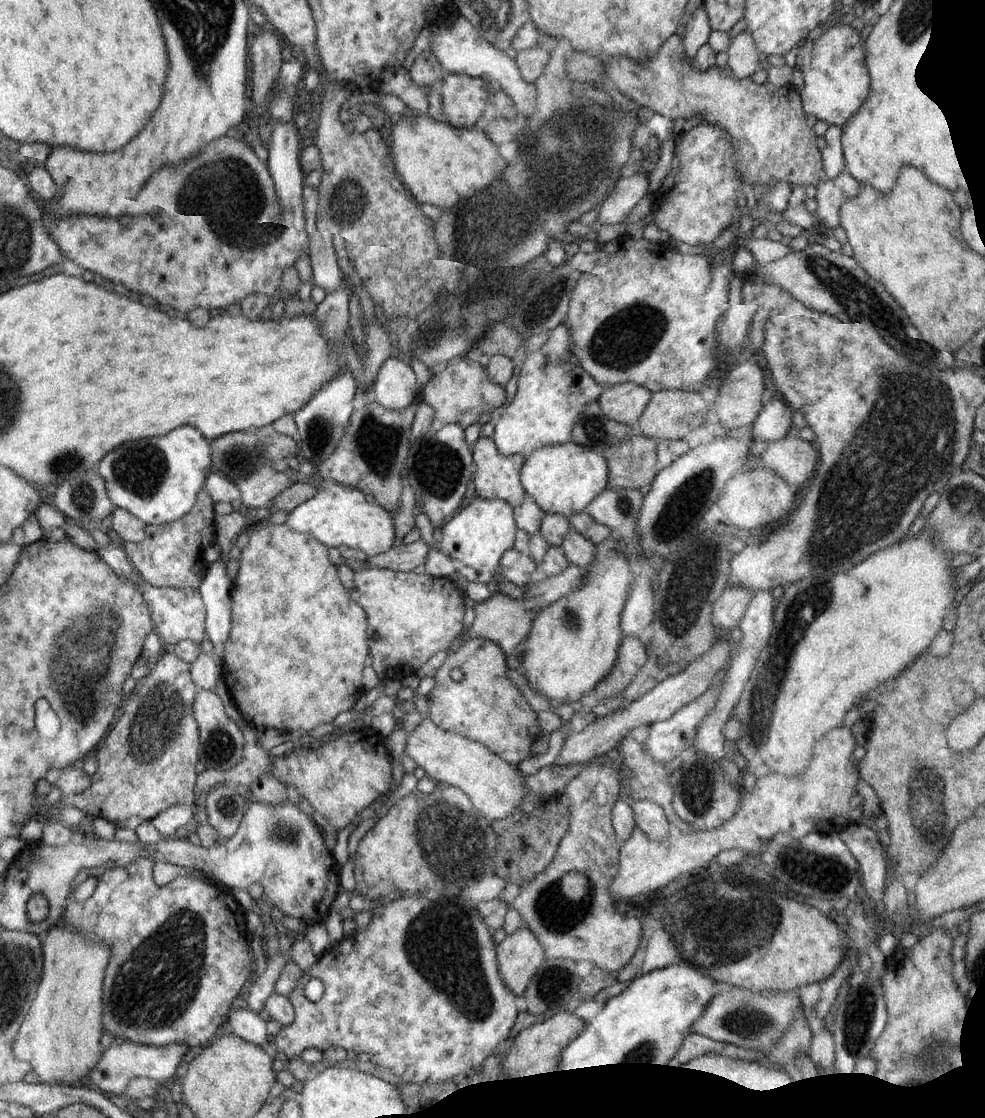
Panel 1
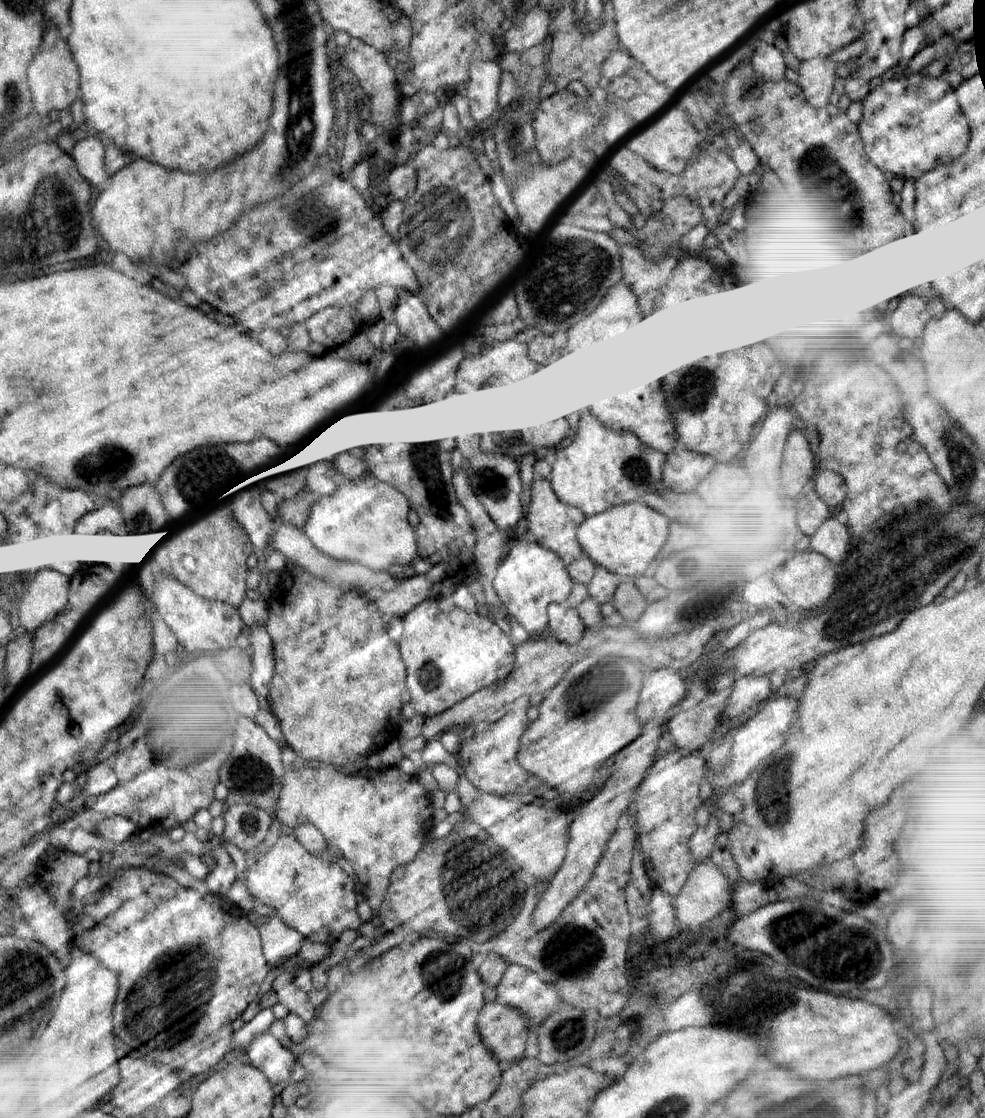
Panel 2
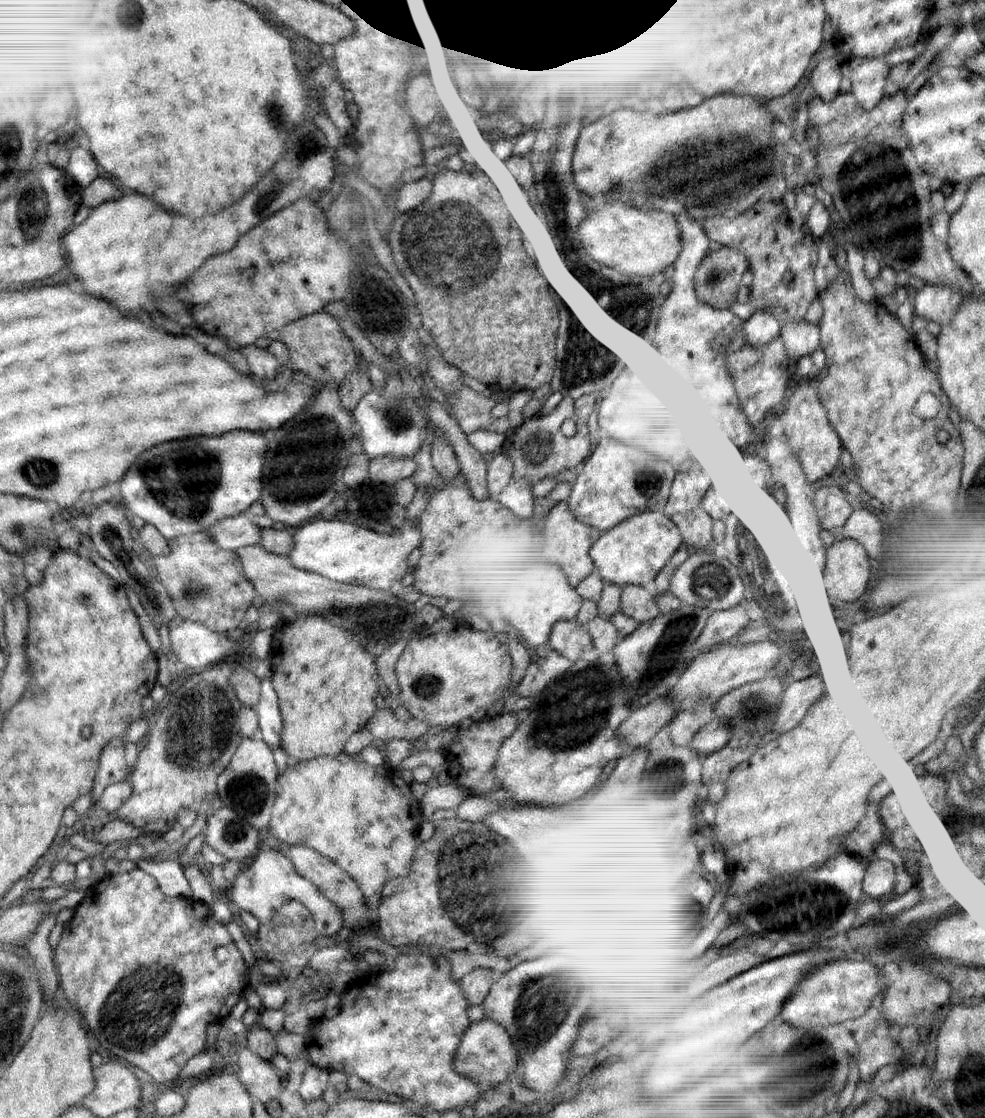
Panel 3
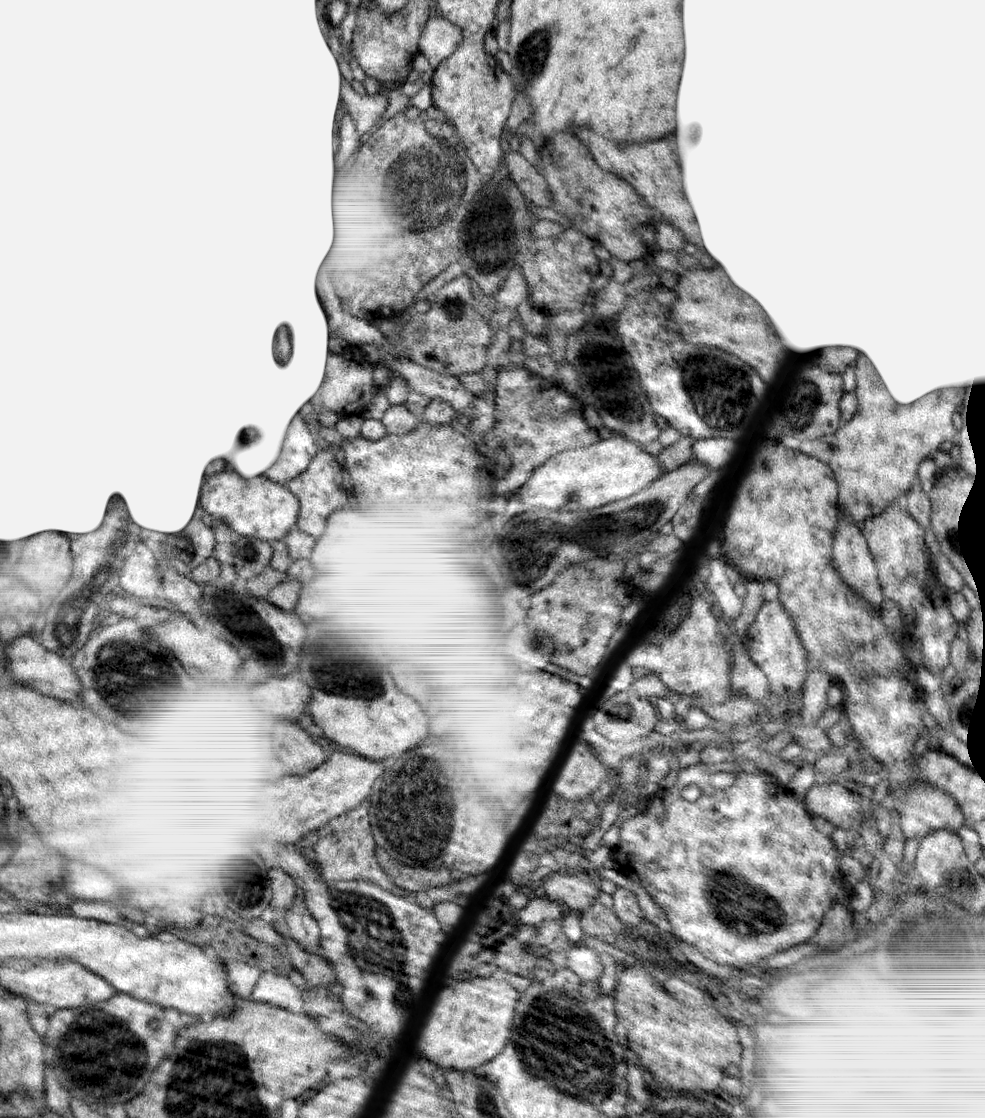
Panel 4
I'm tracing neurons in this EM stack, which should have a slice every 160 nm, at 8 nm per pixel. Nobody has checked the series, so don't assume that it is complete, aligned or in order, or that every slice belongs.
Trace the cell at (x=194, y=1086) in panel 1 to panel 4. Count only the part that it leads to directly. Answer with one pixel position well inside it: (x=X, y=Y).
(x=676, y=1043)

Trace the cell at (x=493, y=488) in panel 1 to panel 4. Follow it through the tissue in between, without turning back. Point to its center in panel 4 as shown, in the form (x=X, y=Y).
(x=319, y=491)

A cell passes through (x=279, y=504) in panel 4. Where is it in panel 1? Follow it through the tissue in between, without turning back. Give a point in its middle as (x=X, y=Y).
(x=564, y=479)

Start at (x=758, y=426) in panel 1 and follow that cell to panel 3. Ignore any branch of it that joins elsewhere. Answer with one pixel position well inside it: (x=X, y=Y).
(x=832, y=505)

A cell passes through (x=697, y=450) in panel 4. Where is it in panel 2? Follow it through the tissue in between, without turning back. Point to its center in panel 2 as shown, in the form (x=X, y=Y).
(x=247, y=508)

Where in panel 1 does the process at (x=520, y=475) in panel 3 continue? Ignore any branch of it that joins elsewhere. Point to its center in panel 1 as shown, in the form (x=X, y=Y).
(x=460, y=391)

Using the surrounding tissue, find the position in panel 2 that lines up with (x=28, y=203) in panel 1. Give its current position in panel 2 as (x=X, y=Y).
(x=77, y=183)

